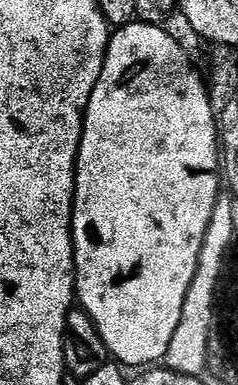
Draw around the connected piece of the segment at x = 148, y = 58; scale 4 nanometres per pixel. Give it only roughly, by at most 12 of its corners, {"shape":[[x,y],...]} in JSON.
{"shape":[[108,38],[72,200],[75,300],[163,362],[222,195],[193,58]]}

